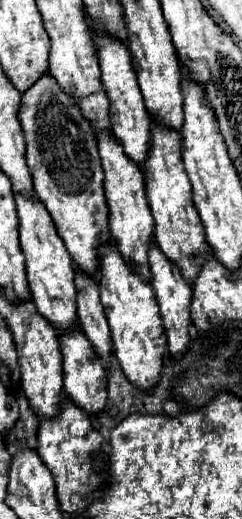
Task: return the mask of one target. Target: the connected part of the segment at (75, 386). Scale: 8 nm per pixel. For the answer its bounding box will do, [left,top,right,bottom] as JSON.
[60,331,106,415]

